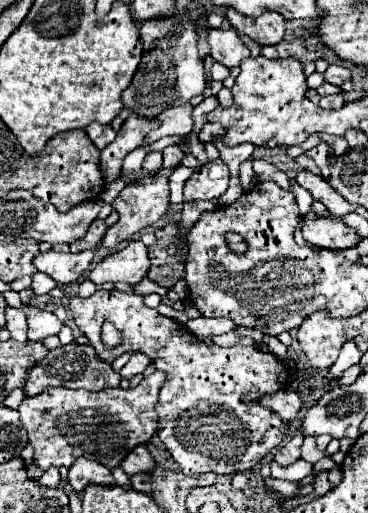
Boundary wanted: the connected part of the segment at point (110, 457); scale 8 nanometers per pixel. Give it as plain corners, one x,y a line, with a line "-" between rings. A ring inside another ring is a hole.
154,372
148,378
144,378
138,386
134,388
104,388
98,392
88,392
88,390
68,390
68,388
50,388
38,396
26,396
18,408
20,418
24,428
28,430
28,440
34,446
34,462
42,468
48,470
50,466
70,466
78,456
84,458
94,458
96,462
114,468
122,462
122,458
138,444
144,444
150,440
150,436
158,428
158,414
156,414
156,402
158,402
158,392
162,384
166,382
166,374

